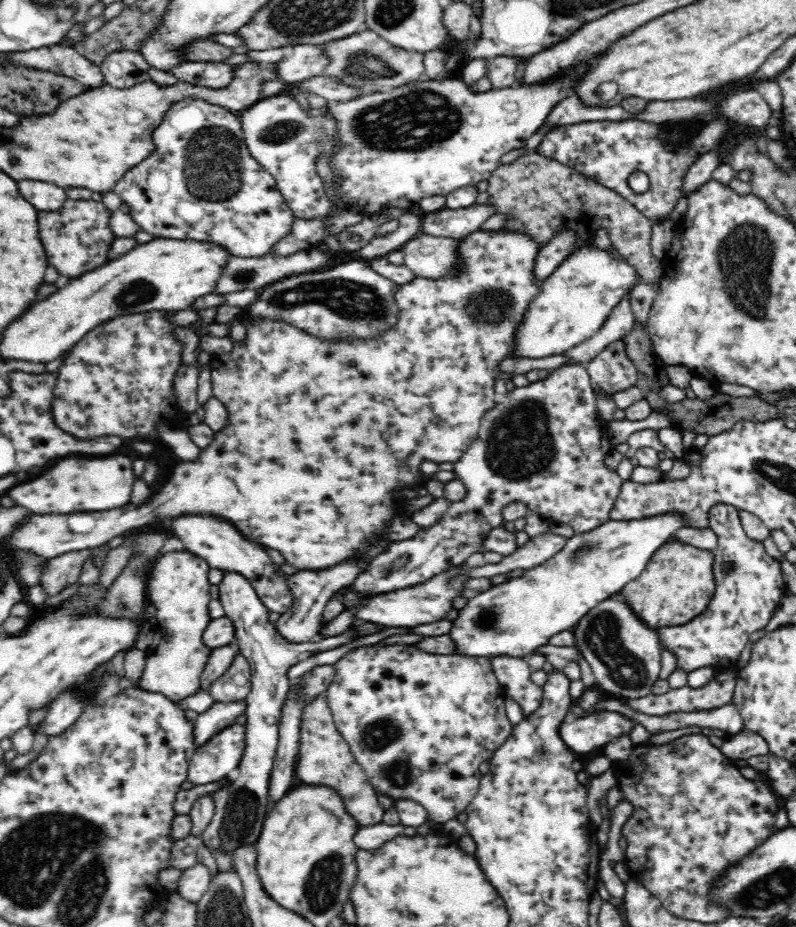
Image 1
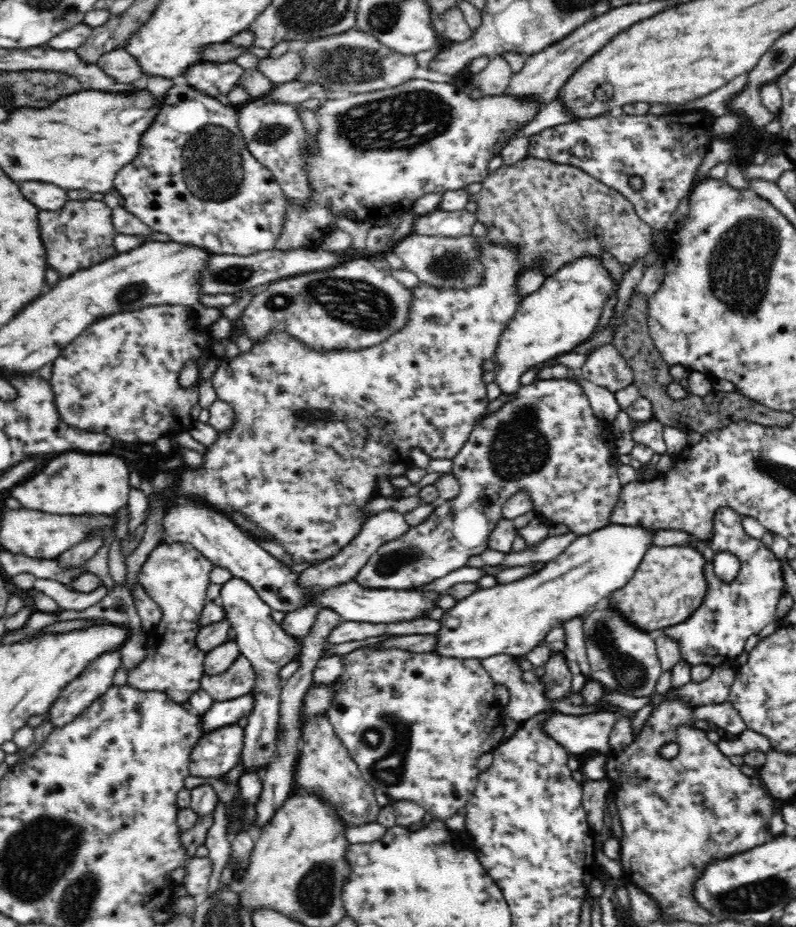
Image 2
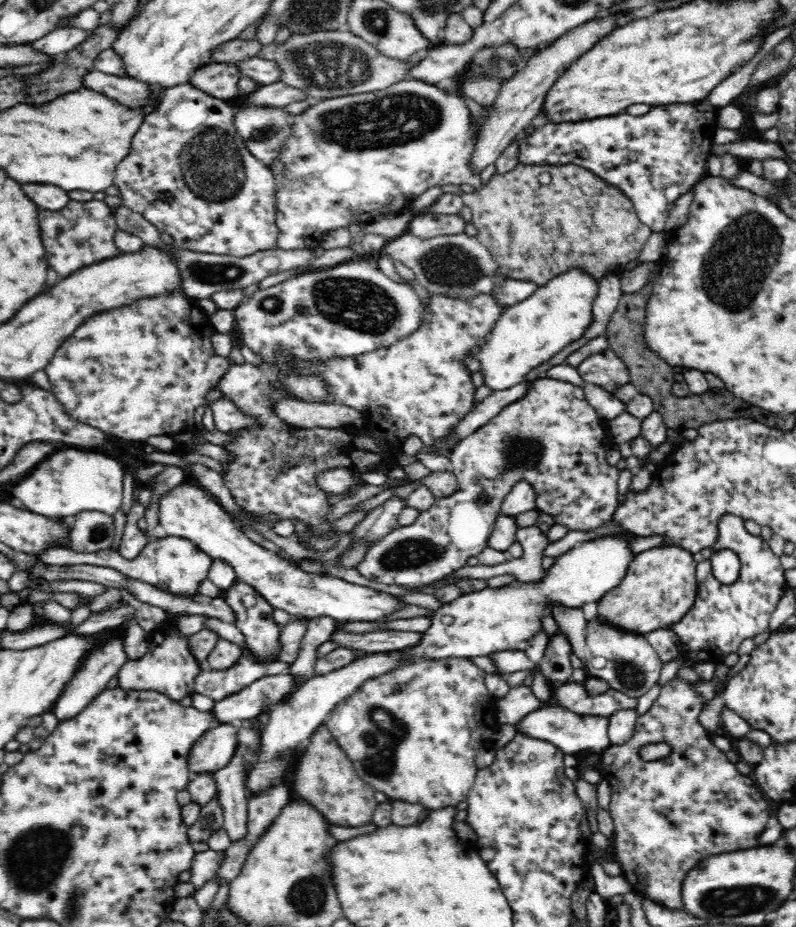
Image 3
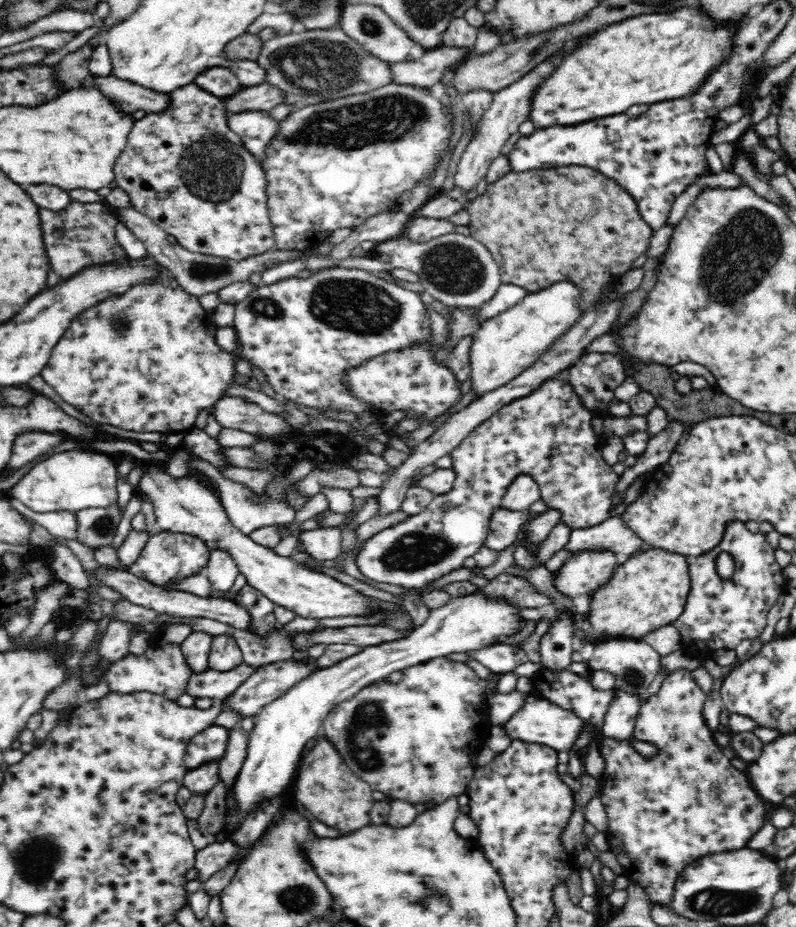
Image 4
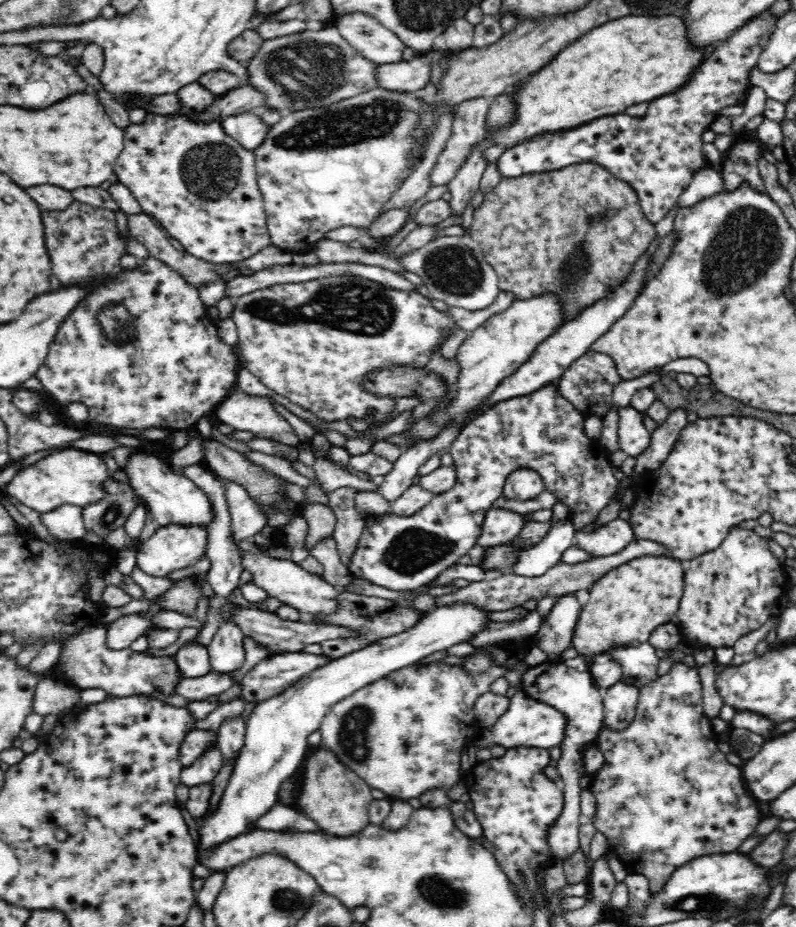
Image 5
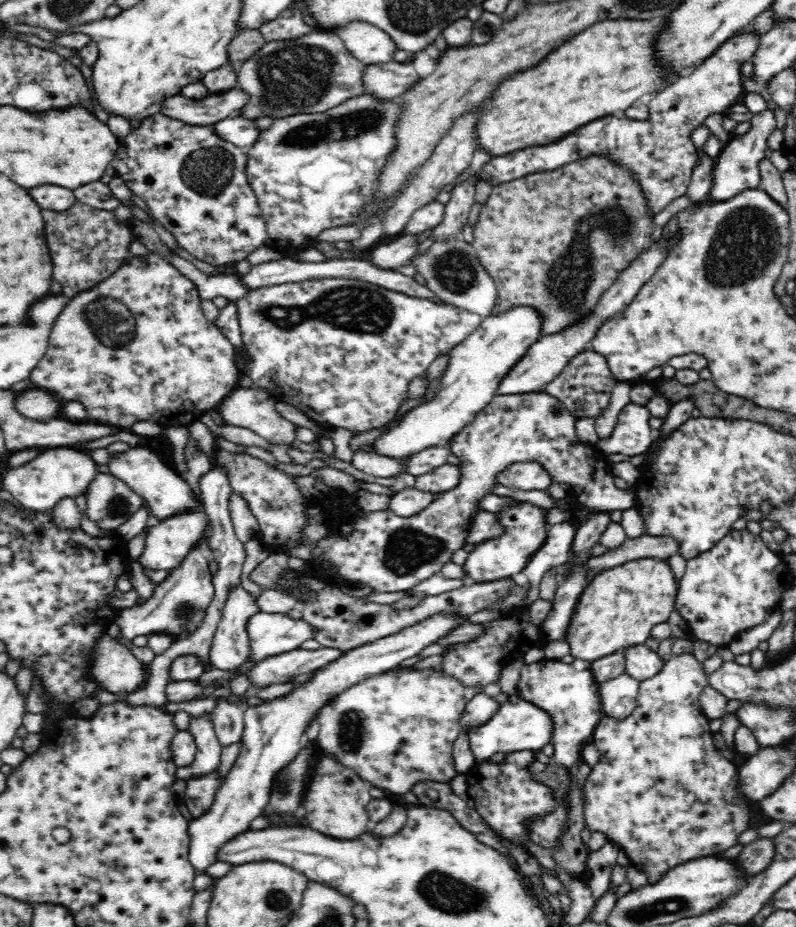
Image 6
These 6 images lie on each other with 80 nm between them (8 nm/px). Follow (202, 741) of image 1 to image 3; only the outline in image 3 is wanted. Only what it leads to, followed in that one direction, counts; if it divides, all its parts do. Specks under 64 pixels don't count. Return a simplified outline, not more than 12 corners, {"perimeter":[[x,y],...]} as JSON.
{"perimeter":[[290,673],[264,676],[216,701],[218,725],[252,720],[293,687]]}

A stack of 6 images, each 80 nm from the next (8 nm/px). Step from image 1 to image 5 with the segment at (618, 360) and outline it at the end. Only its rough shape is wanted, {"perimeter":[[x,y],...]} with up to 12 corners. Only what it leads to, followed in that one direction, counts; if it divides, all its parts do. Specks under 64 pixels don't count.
{"perimeter":[[590,349],[556,383],[584,416],[603,418],[622,379]]}

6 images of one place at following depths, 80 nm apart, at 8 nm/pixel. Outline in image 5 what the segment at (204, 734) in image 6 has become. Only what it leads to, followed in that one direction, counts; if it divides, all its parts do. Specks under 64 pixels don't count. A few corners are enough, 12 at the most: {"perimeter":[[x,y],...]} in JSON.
{"perimeter":[[219,747],[206,749],[182,769],[181,782],[190,789],[211,783],[223,767]]}

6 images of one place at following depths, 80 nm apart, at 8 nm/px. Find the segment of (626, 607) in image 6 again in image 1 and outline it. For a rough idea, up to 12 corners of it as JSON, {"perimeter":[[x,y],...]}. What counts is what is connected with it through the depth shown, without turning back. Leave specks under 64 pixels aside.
{"perimeter":[[674,538],[621,596],[650,628],[683,625],[716,590],[712,550]]}

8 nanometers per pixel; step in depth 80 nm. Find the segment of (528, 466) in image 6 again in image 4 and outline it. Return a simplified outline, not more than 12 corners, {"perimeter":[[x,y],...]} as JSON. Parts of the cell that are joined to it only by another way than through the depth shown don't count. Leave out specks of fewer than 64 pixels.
{"perimeter":[[522,473],[508,486],[501,508],[528,512],[540,499],[532,476]]}

